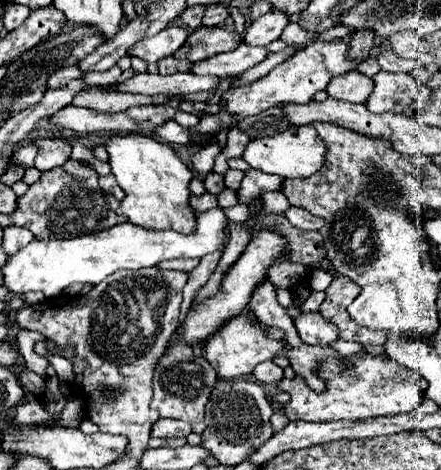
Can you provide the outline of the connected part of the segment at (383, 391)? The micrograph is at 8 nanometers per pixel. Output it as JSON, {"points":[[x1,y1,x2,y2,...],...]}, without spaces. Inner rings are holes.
{"points":[[369,353,359,357,349,357,353,367,341,369,337,359,325,361,321,365,321,377,327,381,327,393,315,393,311,391,301,377,295,379,283,379,279,381,279,387,291,395,291,401,285,405,285,413,289,419,303,419,303,421,361,421,369,417,381,417,381,415,397,415,413,411,422,403,424,392,421,389,417,373,411,369,405,369,403,365,397,365,385,355,373,357]]}

